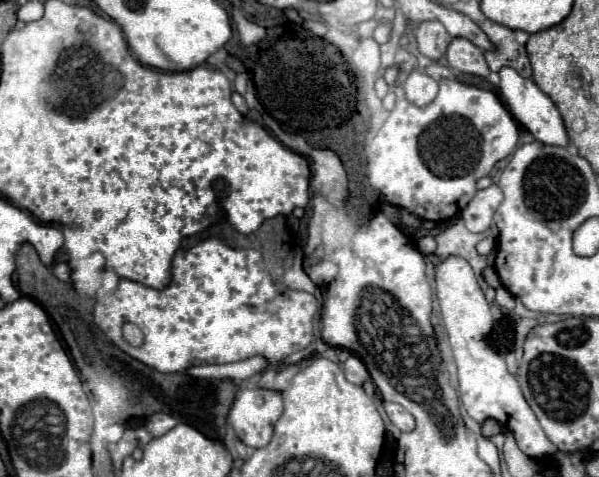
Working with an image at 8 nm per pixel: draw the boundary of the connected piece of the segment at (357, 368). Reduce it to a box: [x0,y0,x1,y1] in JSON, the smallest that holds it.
[341,355,369,387]

